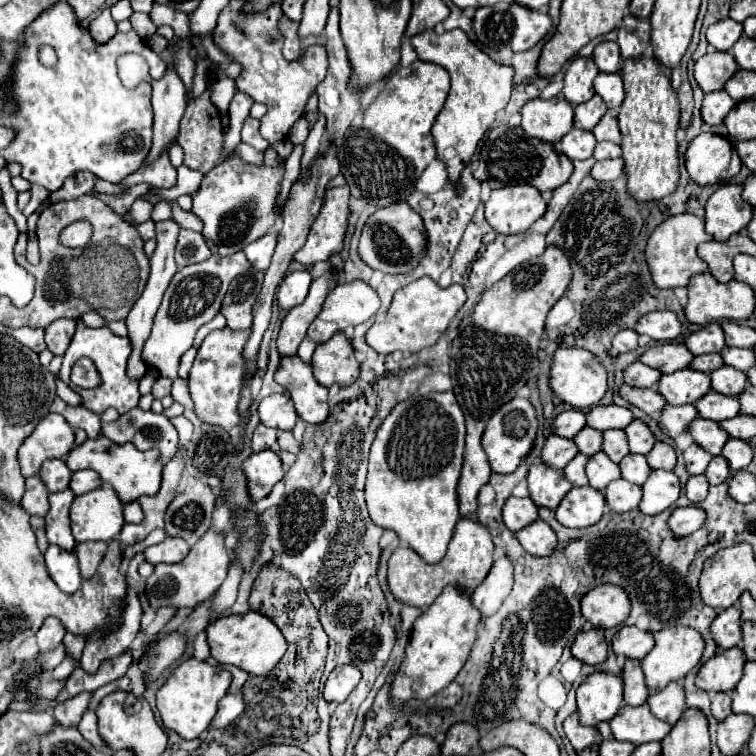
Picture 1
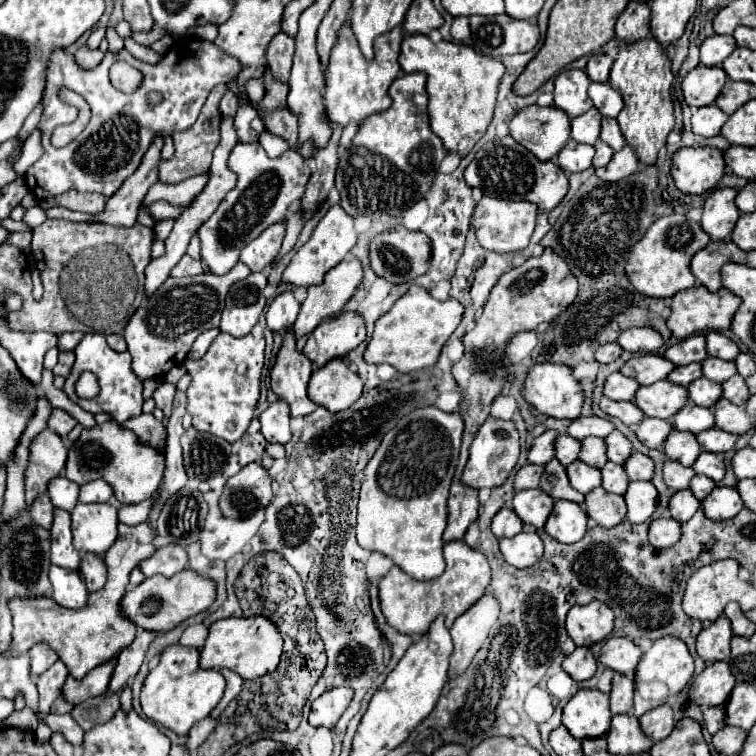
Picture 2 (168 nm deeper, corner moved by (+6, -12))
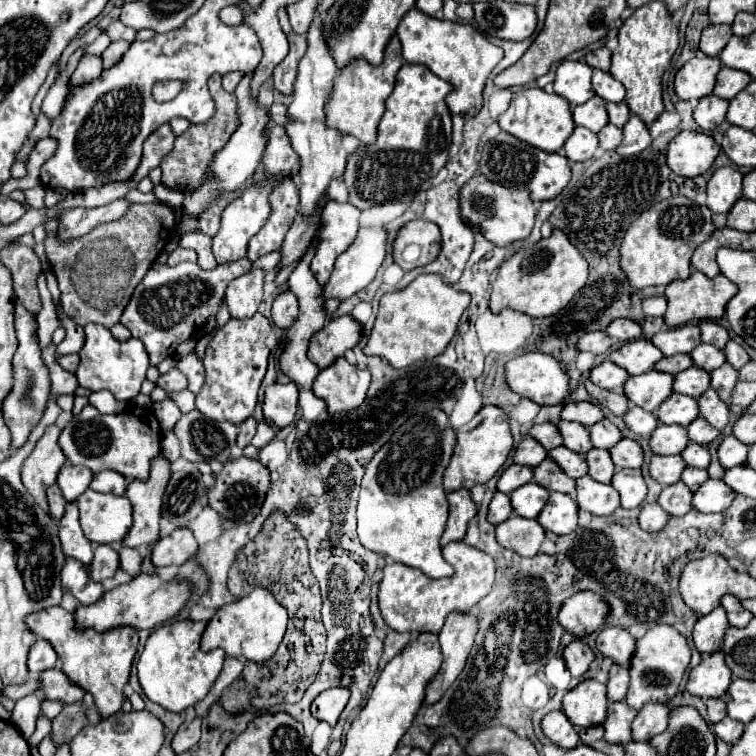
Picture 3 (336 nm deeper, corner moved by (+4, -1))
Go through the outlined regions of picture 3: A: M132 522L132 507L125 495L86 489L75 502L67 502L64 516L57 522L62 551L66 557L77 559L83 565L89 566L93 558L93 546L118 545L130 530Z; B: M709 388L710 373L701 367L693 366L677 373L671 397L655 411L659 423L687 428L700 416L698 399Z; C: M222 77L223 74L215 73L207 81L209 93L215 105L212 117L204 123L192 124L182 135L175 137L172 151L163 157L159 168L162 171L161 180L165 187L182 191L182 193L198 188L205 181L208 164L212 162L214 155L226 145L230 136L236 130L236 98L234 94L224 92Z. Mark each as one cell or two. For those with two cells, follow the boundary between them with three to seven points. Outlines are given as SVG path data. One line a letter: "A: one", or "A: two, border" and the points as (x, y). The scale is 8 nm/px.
A: two, border (75, 501), (80, 528), (83, 535), (93, 545)
B: two, border (673, 392), (687, 394), (697, 400)
C: one

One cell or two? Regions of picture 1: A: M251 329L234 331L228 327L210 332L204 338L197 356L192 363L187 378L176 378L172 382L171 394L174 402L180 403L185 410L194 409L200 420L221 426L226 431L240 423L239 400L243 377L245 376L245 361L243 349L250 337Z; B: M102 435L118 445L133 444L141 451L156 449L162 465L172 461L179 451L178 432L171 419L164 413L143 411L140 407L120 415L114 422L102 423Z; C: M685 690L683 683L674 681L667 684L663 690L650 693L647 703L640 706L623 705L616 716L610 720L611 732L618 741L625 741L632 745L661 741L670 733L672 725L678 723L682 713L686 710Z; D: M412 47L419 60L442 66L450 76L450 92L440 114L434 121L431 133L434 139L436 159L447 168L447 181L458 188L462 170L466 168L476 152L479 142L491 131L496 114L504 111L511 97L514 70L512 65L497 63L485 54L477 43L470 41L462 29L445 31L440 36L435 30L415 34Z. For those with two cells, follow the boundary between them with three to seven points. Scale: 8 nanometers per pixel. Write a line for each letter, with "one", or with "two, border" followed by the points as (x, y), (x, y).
A: two, border (187, 378), (189, 395), (194, 408)
B: one
C: two, border (647, 703), (649, 709), (659, 719), (667, 721), (671, 725)
D: one

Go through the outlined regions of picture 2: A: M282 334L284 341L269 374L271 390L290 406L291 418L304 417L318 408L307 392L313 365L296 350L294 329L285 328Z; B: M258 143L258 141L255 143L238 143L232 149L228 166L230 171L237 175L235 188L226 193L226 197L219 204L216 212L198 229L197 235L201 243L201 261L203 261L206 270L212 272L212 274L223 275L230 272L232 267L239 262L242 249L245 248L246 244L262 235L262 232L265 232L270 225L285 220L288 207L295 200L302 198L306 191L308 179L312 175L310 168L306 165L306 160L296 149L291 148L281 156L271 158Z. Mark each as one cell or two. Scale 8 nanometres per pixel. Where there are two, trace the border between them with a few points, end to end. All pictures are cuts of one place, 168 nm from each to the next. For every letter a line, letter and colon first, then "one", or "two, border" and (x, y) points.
A: one
B: one

